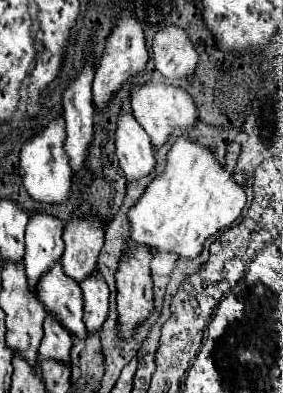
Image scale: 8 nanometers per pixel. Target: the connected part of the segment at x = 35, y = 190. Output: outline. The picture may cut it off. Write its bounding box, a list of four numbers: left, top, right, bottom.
[21,117,71,203]

